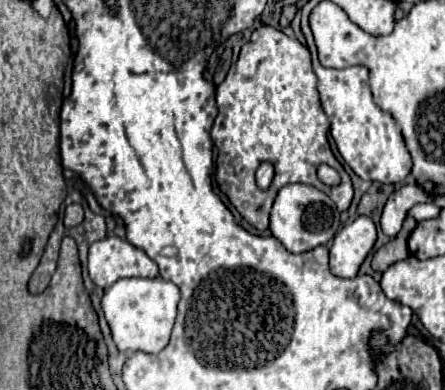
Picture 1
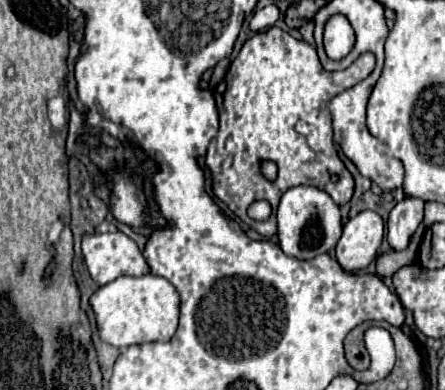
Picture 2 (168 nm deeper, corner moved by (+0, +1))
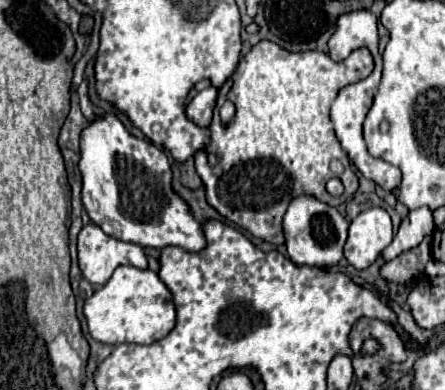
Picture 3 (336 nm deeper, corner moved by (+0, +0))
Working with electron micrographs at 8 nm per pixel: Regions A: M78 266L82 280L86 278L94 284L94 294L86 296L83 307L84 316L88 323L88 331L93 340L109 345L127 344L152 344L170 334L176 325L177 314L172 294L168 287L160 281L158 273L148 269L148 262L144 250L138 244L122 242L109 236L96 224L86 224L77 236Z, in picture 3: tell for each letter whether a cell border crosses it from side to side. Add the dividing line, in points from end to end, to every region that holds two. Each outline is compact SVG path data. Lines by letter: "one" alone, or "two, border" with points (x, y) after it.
A: two, border (147, 268), (125, 264), (120, 265), (101, 286), (94, 288)

